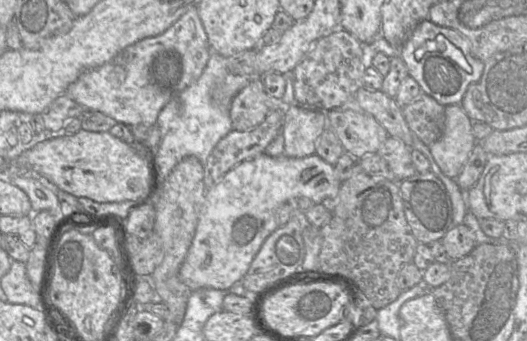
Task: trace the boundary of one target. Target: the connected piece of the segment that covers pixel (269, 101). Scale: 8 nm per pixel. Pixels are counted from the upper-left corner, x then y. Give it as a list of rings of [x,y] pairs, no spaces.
[[[254,77],[237,93],[230,106],[232,128],[247,131],[257,127],[275,108],[282,108],[279,100],[274,100],[265,91],[262,77]]]

